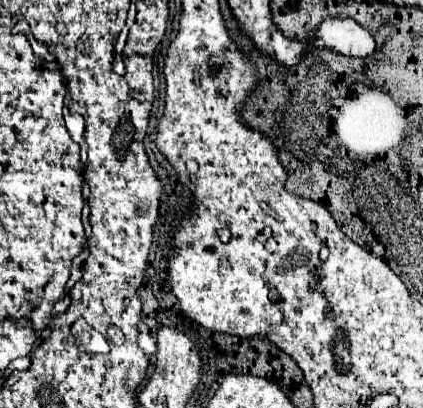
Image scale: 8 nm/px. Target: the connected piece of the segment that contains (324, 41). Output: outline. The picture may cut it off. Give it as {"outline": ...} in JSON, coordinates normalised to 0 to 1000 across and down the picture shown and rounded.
{"outline":[[[813,39],[771,44],[757,59],[747,93],[752,93],[747,108],[761,113],[761,123],[780,123],[827,142],[865,142],[889,118],[879,83],[865,78],[832,44],[813,44]]]}

